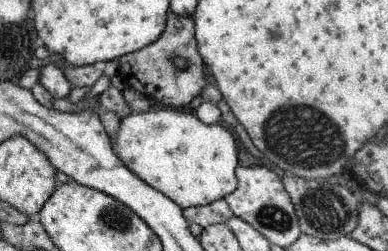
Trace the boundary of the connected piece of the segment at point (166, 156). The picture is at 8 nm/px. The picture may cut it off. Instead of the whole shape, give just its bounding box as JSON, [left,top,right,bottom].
[110,108,238,209]

